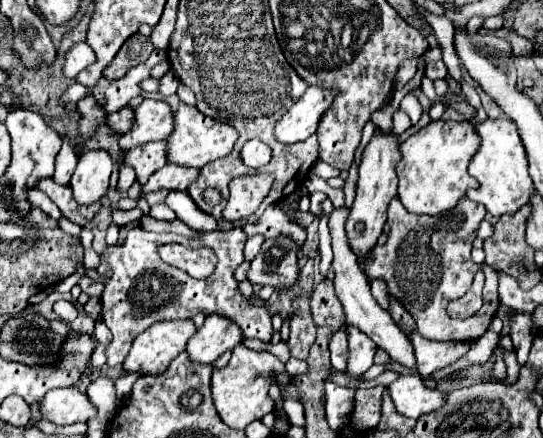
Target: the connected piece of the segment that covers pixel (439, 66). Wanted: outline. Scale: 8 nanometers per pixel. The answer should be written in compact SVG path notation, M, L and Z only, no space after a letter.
M440 60L440 62L432 62L432 64L428 64L428 66L426 66L426 76L432 78L432 80L436 80L436 78L446 78L448 72L446 72L444 62Z

